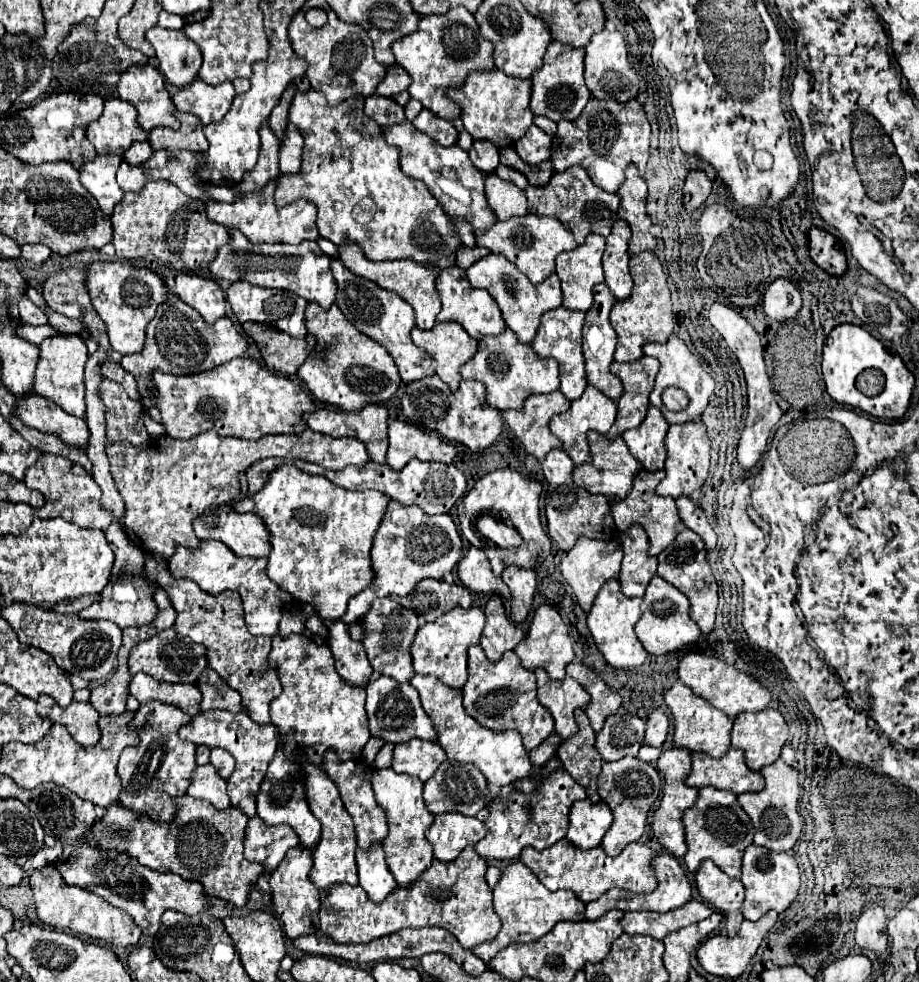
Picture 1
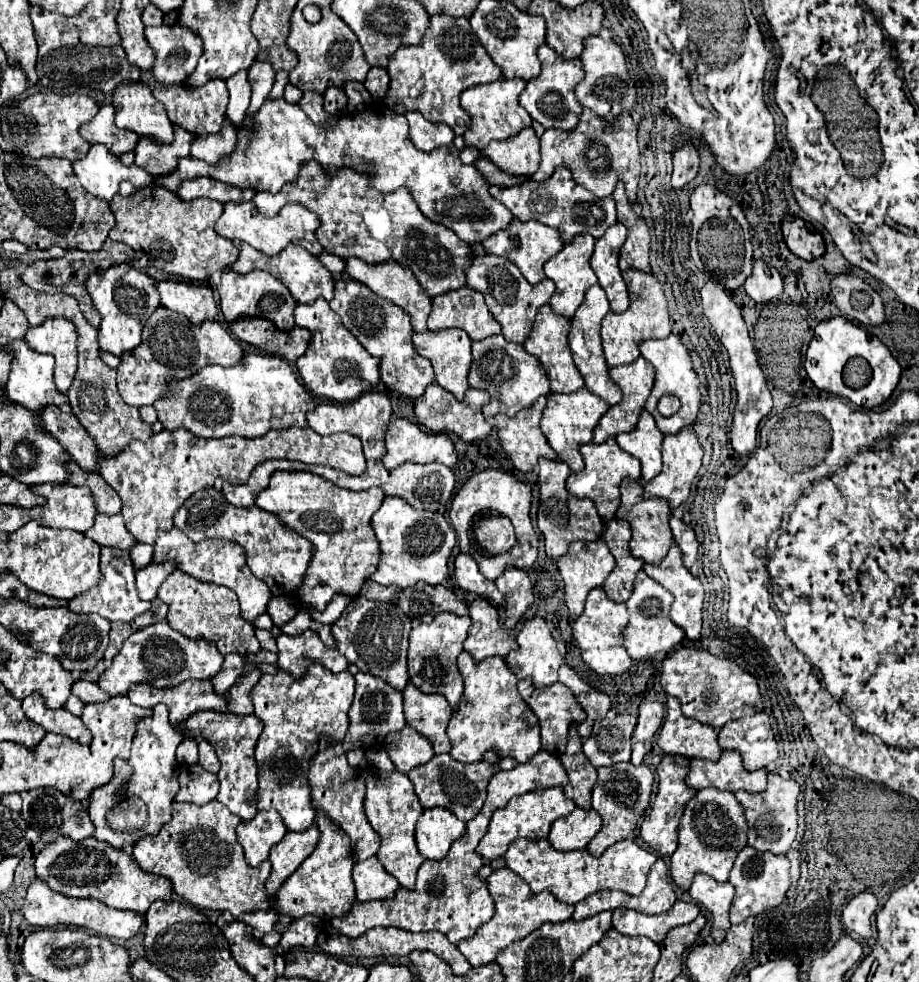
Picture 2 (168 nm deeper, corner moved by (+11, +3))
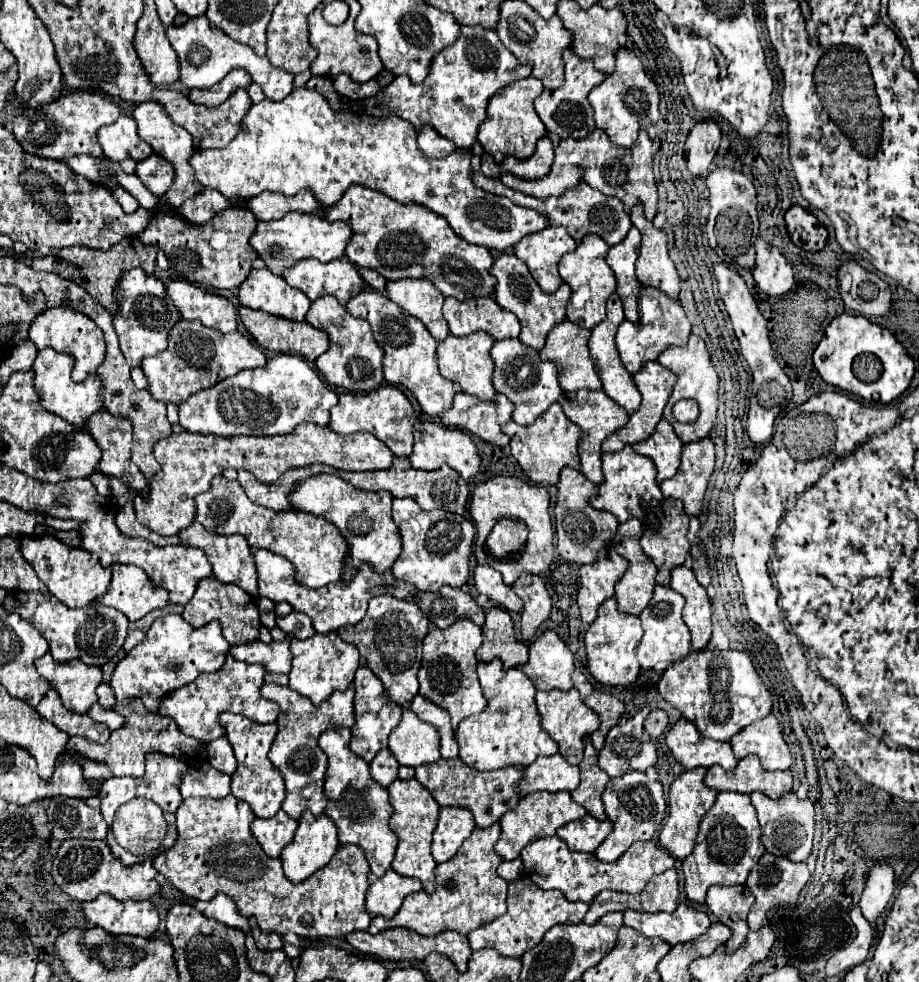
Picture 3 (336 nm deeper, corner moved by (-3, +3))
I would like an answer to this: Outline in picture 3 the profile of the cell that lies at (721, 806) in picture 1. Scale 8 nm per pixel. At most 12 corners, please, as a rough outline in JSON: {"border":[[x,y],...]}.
{"border":[[720,792],[682,862],[686,898],[744,884],[764,854],[750,796]]}

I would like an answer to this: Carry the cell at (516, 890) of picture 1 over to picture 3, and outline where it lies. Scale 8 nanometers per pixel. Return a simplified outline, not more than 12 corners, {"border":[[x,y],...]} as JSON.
{"border":[[508,884],[508,912],[468,934],[472,950],[520,958],[556,924],[578,924],[584,902]]}

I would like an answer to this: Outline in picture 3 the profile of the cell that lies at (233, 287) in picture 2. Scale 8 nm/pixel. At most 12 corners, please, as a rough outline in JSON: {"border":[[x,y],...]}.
{"border":[[252,268],[242,306],[304,320],[312,304],[268,268]]}

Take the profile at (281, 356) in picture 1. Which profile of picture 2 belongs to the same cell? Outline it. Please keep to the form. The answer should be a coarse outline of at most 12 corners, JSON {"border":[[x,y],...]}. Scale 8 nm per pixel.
{"border":[[262,318],[230,324],[258,350],[298,360],[310,342],[306,328],[280,332]]}

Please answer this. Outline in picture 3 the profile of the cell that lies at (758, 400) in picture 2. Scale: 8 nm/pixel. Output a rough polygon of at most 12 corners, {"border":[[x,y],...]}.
{"border":[[714,264],[752,372],[748,436],[766,444],[792,384],[744,278]]}

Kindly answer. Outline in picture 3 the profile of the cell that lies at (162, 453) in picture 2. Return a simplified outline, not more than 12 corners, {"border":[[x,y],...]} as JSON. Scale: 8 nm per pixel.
{"border":[[300,424],[284,436],[172,434],[136,516],[162,536],[194,522],[194,496],[226,468],[272,484],[328,464],[392,464],[372,434]]}

